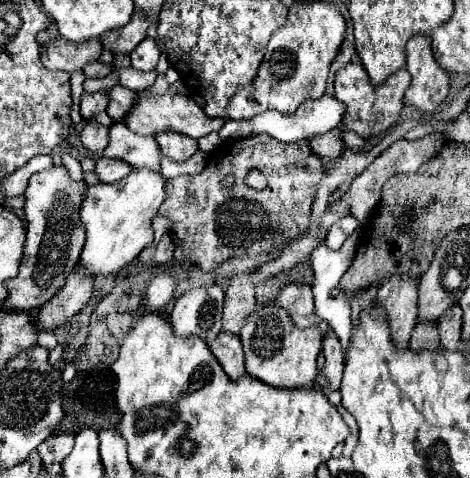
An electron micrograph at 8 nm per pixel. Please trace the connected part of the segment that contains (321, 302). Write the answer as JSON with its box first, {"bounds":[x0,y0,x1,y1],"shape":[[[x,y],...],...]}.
{"bounds":[312,232,360,348],"shape":[[[354,232],[346,244],[340,250],[330,250],[326,244],[320,244],[318,248],[314,248],[312,252],[312,270],[314,270],[314,282],[312,282],[312,292],[314,292],[314,308],[316,308],[316,316],[324,322],[328,322],[328,328],[336,332],[336,336],[342,342],[342,348],[348,348],[348,340],[350,340],[350,332],[352,332],[352,320],[350,320],[350,304],[346,298],[346,292],[340,288],[340,278],[342,274],[348,270],[348,266],[354,260],[356,254],[356,246],[358,246],[358,238],[360,234]]]}

